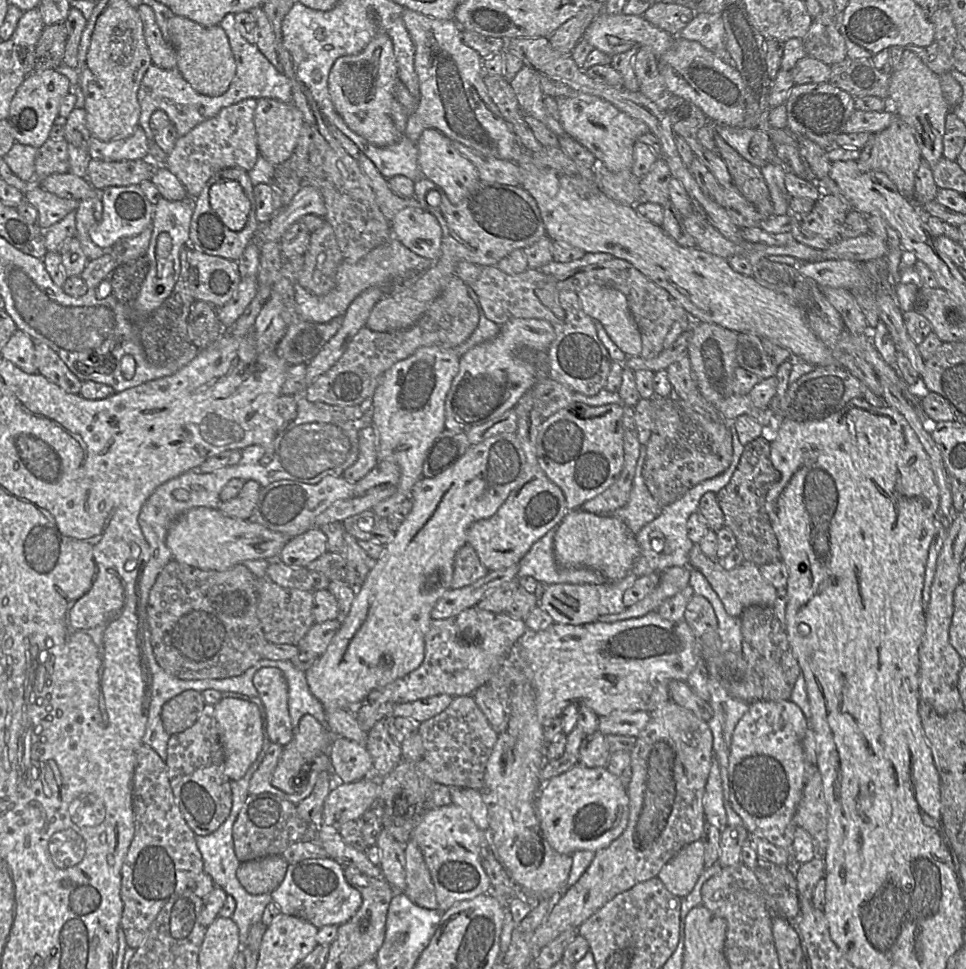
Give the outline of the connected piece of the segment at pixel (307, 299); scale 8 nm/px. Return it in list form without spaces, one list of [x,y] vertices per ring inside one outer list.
[[[390,239],[356,263],[342,262],[337,270],[335,287],[325,296],[317,296],[309,292],[293,279],[297,312],[306,321],[326,323],[337,316],[343,316],[353,300],[367,288],[379,287],[384,295],[402,291],[428,270],[433,263],[432,260],[415,254],[397,239]]]

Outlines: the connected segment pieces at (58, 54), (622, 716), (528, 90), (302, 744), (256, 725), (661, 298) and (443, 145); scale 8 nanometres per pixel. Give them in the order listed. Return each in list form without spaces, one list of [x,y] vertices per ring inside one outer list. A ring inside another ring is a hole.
[[[63,22],[44,26],[36,44],[34,71],[56,69],[62,62],[66,41]]]
[[[615,711],[598,720],[598,730],[604,735],[637,737],[650,719],[646,711]]]
[[[524,65],[510,81],[510,85],[524,114],[538,119],[557,136],[566,134],[560,120],[555,120],[546,110],[539,78],[532,69]]]
[[[304,715],[292,740],[282,749],[272,776],[272,785],[287,794],[300,793],[307,783],[308,774],[305,772],[300,786],[295,785],[294,778],[304,766],[311,764],[315,757],[321,754],[330,757],[330,747],[336,738],[338,736],[315,717]]]
[[[223,698],[214,708],[219,741],[225,756],[225,774],[230,780],[237,781],[246,774],[262,749],[261,715],[255,704],[236,698]]]
[[[620,258],[589,264],[563,275],[553,276],[553,283],[548,283],[543,289],[549,290],[551,293],[565,290],[579,292],[591,284],[610,287],[625,295],[629,309],[641,333],[642,350],[640,357],[643,359],[657,357],[664,349],[663,342],[671,326],[685,317],[690,317],[689,313],[668,291],[649,280],[631,263]]]
[[[427,128],[421,133],[417,149],[422,176],[440,186],[452,204],[461,202],[480,180],[474,164],[452,145],[451,140],[434,128]]]

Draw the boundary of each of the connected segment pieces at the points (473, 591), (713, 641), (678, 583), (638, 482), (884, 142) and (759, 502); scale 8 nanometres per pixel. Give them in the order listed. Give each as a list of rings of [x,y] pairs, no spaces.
[[[518,565],[488,572],[475,583],[460,589],[449,589],[435,604],[431,618],[446,619],[476,606],[491,590],[504,583],[517,580]]]
[[[694,594],[686,606],[684,619],[699,642],[701,658],[709,677],[717,680],[736,699],[746,702],[762,700],[762,685],[759,676],[746,662],[743,654],[732,652],[728,643],[722,643],[718,633],[718,620],[710,602],[705,597]]]
[[[670,567],[660,573],[657,586],[642,600],[619,614],[600,615],[599,622],[613,623],[630,618],[639,618],[657,611],[659,606],[689,585],[690,567]]]
[[[640,450],[640,453],[642,456],[638,458],[637,463],[641,463],[642,474],[637,474],[635,482],[632,483],[627,504],[612,514],[623,521],[635,535],[643,526],[659,516],[663,509],[663,506],[651,495],[645,484],[643,465],[646,450]]]
[[[896,116],[889,127],[872,133],[866,145],[861,149],[857,162],[862,172],[880,171],[885,173],[897,186],[898,191],[914,201],[915,176],[922,161],[920,147],[916,141],[913,129]]]
[[[759,436],[745,445],[731,480],[716,493],[724,514],[724,526],[734,534],[737,547],[742,551],[744,560],[757,566],[781,559],[778,539],[765,506],[768,491],[781,477],[771,462],[770,444],[771,442]]]

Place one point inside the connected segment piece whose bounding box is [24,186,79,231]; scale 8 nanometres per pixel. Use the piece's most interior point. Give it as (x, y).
(51, 208)

